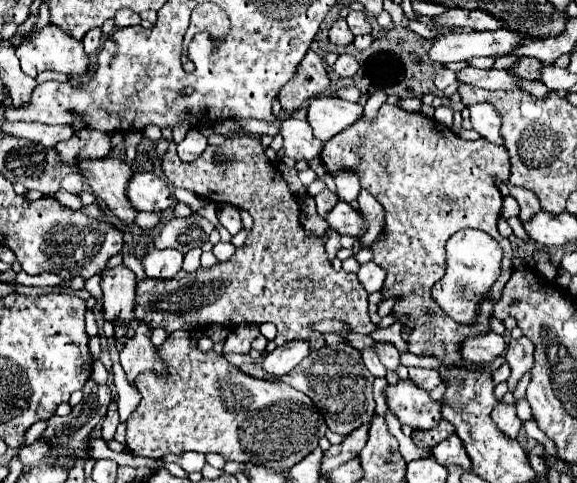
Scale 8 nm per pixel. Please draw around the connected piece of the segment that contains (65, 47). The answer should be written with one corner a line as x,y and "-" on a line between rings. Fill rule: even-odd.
46,25
44,29
32,31
24,39
22,47
18,47
16,51
18,51
18,59
22,63
22,71
30,77
36,77
42,71
58,71
58,73
72,75
72,77
86,75
86,71
90,67
90,59
86,57
82,43
78,43
74,37
70,37
68,33
64,33
62,29
58,29
54,25
-
20,53
24,53
24,55
20,55

